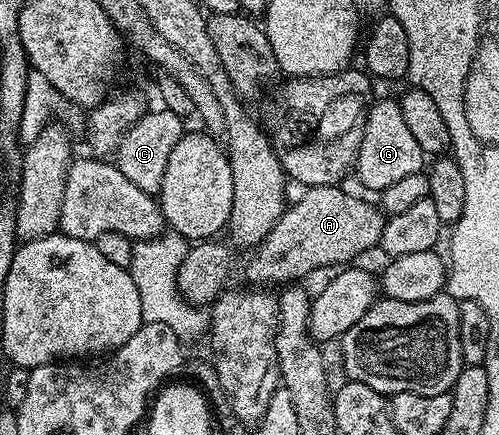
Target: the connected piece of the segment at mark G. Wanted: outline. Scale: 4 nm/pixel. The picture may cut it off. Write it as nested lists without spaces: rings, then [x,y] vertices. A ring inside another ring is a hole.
[[[376,101],[367,111],[367,131],[363,134],[363,142],[359,146],[357,174],[359,182],[374,192],[382,192],[389,184],[397,184],[404,176],[420,173],[425,166],[425,155],[421,144],[409,133],[405,119],[401,116],[398,101]]]

